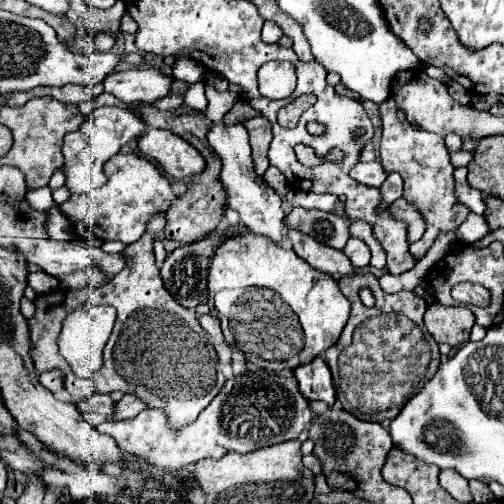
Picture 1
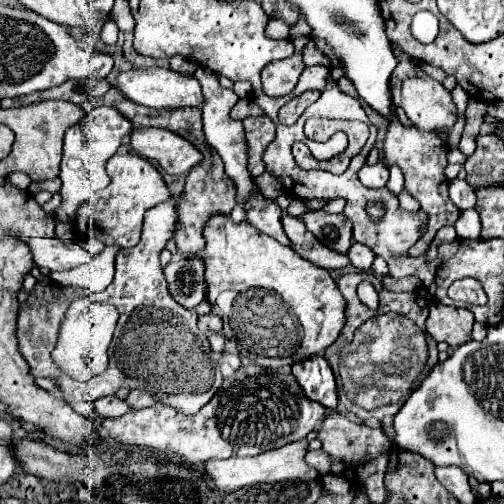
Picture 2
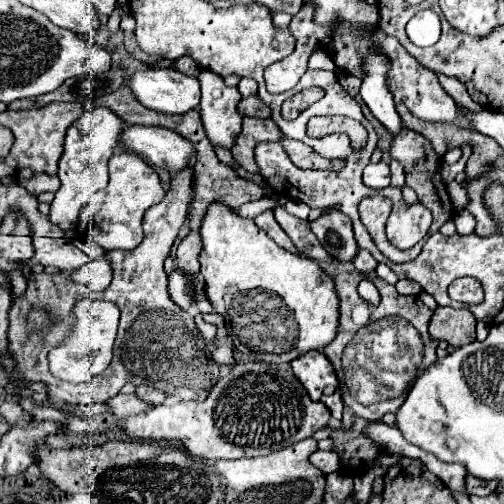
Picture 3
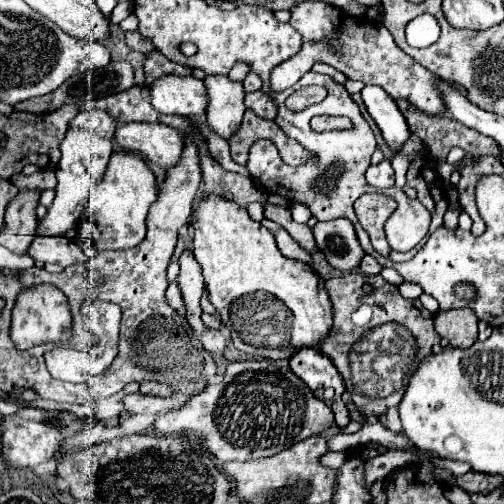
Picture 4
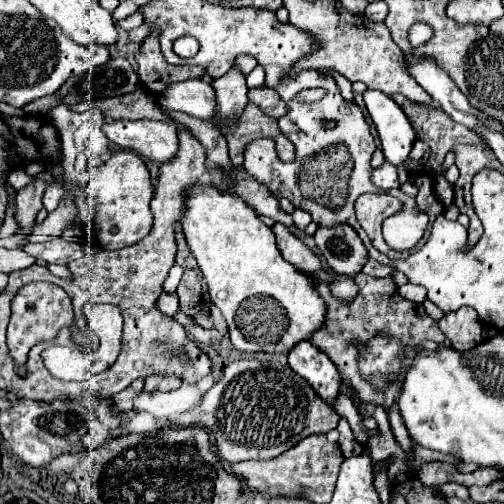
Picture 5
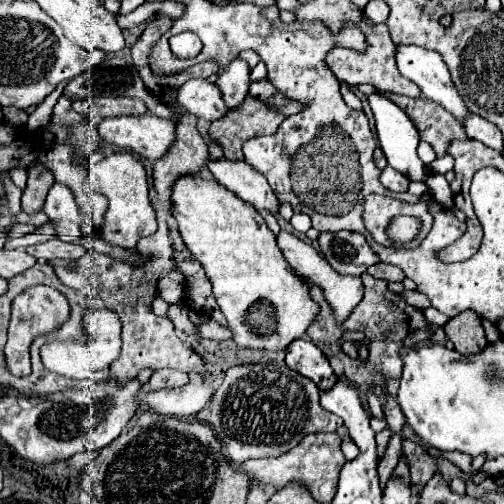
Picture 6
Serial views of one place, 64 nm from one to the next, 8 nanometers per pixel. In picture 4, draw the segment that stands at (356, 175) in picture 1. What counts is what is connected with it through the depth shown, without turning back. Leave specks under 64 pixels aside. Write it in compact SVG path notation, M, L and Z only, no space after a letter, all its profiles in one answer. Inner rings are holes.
M382 160L378 166L370 166L366 170L366 180L376 190L384 190L394 186L394 170L390 166L390 160Z

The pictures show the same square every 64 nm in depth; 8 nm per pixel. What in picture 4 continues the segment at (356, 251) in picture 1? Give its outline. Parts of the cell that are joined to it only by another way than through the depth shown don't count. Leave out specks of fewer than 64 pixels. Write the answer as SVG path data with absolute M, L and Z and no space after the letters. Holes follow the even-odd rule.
M364 256L364 260L360 262L360 272L362 274L380 274L382 272L382 266L372 258L372 256Z

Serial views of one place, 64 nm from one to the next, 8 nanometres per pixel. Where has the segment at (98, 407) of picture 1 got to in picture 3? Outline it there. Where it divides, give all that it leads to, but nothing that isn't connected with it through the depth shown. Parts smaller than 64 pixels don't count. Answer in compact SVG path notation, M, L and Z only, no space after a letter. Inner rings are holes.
M118 394L110 398L106 404L110 406L110 412L116 418L128 418L128 416L134 416L134 414L140 414L152 408L152 404L140 400L136 394Z

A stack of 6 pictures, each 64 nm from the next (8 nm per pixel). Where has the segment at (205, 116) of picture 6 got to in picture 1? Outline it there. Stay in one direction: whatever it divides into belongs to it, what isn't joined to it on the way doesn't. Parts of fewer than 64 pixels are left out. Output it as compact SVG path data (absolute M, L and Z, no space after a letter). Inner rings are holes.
M132 68L110 74L102 84L122 102L154 104L172 92L172 80L158 68ZM196 82L196 84L188 86L188 90L184 94L184 104L190 106L190 108L198 108L198 110L206 108L206 96L204 96L202 82Z

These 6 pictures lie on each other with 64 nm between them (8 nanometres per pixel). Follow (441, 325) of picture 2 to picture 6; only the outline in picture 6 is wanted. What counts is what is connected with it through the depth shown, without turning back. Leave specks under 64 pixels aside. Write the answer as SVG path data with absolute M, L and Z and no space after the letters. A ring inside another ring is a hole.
M462 312L460 316L454 316L444 326L444 332L454 342L454 350L464 356L478 354L488 346L480 316L476 312Z

